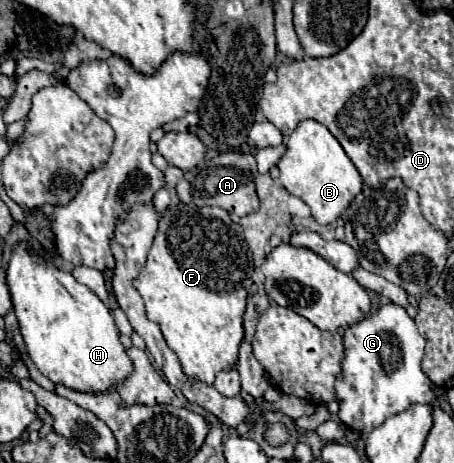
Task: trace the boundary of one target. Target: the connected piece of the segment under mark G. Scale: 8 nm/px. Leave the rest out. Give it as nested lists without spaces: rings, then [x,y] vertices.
[[[392,302],[384,304],[376,314],[348,326],[344,346],[346,358],[336,382],[336,394],[340,402],[338,416],[348,428],[366,436],[386,418],[410,408],[416,400],[436,402],[434,384],[420,366],[424,358],[424,338],[402,306]]]

